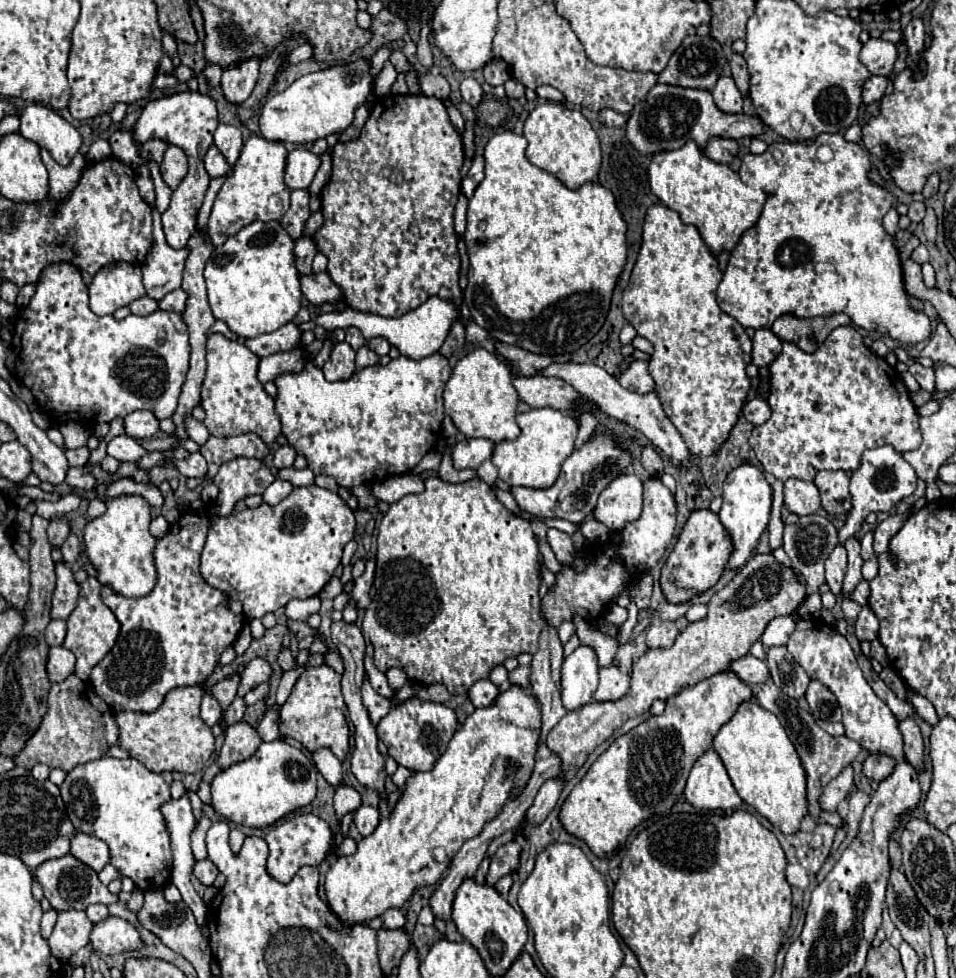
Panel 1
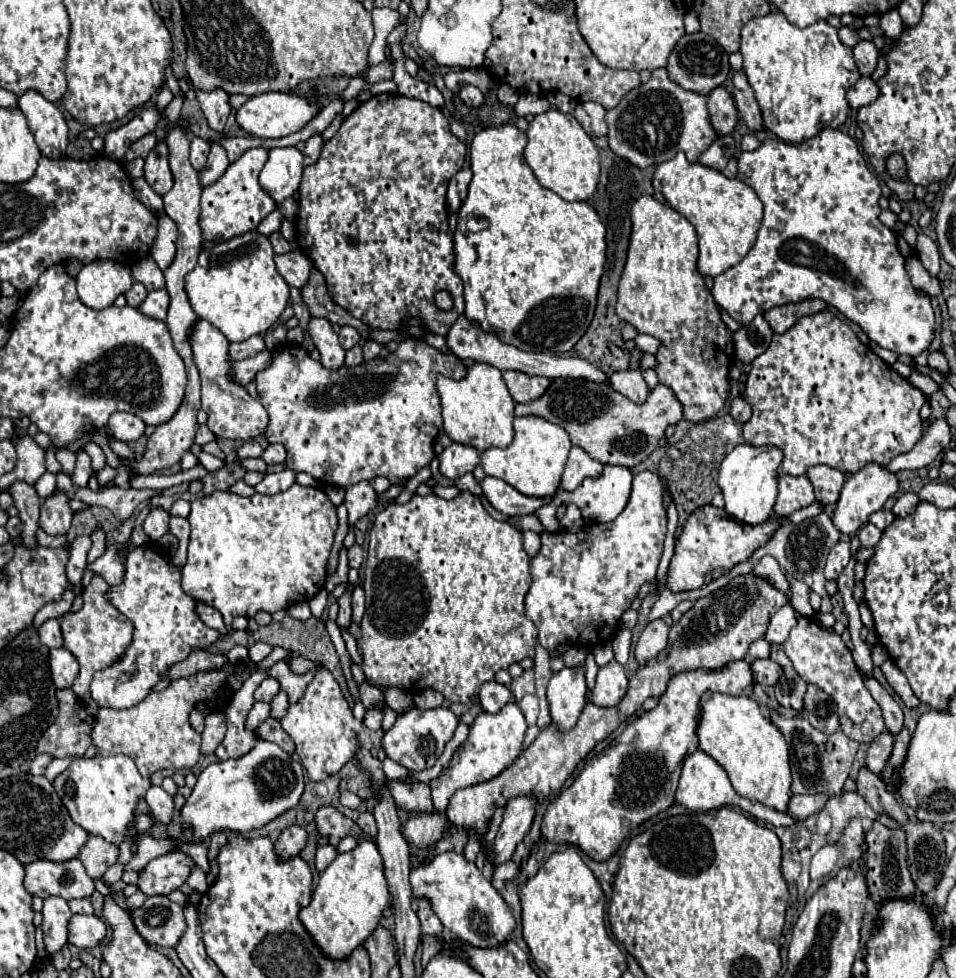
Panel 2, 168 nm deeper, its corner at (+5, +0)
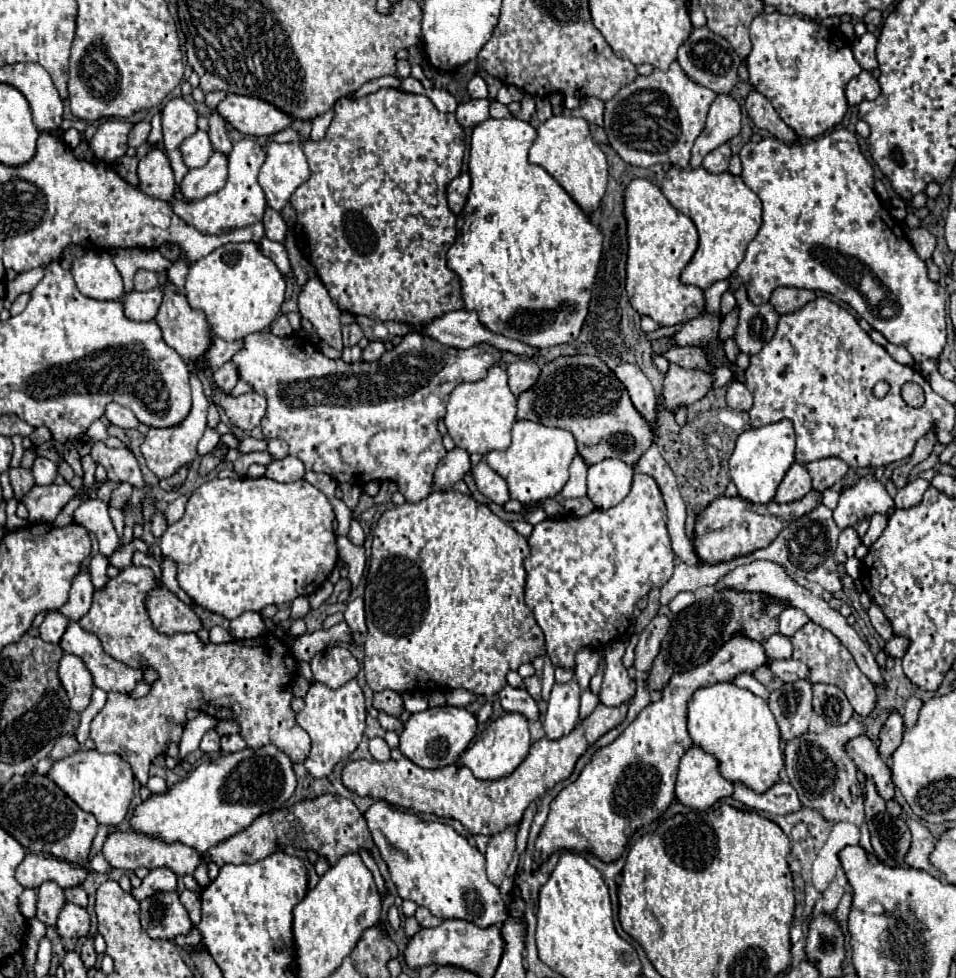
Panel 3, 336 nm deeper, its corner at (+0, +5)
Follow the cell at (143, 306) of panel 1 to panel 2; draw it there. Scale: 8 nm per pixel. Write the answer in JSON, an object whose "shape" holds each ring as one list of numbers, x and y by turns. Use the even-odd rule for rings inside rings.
{"shape":[[133,283,133,287,125,293,125,297,127,297,127,305,131,305,131,307,139,307,143,301,145,301,145,297,147,297,147,289,141,285,141,283]]}

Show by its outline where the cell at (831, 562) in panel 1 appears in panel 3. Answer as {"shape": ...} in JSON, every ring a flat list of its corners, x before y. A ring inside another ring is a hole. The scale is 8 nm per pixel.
{"shape":[[844,528,844,530,840,532,838,548,836,548,836,554,834,554,836,562,842,564,842,562,846,562,848,558,852,558,856,546,860,546,860,536,856,534,856,530,854,530,854,528]]}

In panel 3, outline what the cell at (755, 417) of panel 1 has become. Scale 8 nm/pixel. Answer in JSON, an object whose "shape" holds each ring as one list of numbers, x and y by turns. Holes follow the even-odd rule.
{"shape":[[732,382,728,386,728,392,726,392,726,402,732,410,742,410,742,412,748,412,752,408,752,394,750,390,742,384,742,382]]}

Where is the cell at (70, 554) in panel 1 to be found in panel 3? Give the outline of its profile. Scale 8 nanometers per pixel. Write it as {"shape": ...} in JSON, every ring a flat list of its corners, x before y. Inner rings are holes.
{"shape":[[80,572,80,574,74,578,74,582,72,582,70,598,68,598,68,602,60,608,60,612,62,612,68,620,80,620,80,618,90,610,92,594,94,594,94,588,92,588,92,582,90,582,88,572]]}

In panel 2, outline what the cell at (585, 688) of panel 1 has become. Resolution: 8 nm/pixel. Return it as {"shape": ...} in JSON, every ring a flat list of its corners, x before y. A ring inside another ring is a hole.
{"shape":[[563,667,553,673,547,687,547,701,553,721,561,731,571,729,577,723,579,713,583,711,587,699,587,683,585,683,585,667]]}

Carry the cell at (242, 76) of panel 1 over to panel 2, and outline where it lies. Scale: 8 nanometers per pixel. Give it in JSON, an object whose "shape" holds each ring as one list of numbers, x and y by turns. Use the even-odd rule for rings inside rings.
{"shape":[[187,76,182,79,195,91,197,101,201,103,201,109,203,109,207,121,209,121,209,127,215,129,215,131,223,131,225,121,227,121,227,117,229,117,229,113,231,113,229,93,225,93,223,89,213,89,213,91,209,91,209,93,203,93,201,89,194,87]]}

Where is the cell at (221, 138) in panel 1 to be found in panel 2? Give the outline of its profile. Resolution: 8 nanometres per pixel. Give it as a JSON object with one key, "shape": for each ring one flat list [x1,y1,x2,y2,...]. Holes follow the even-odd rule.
{"shape":[[211,143,211,153,209,153,209,159,207,159,207,167,203,167,203,171,199,171,201,185,207,187,207,185,215,183,227,171,227,167,229,167,227,151,219,143]]}

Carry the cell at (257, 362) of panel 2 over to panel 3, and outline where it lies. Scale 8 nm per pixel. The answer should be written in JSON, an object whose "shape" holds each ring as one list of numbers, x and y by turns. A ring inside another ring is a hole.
{"shape":[[226,362,222,368,218,368,214,374,214,384,222,390,222,392,230,392,236,382,238,382,238,368,232,364,232,362]]}

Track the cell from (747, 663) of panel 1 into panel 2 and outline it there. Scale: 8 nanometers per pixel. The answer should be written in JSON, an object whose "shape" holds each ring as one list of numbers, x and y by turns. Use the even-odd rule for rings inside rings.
{"shape":[[755,659,751,663,751,669,753,669,753,681,761,685,775,685,781,671,779,665,771,659]]}

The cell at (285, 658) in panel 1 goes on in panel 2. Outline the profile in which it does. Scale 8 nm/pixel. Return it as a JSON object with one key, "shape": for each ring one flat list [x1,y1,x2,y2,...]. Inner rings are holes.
{"shape":[[297,657,297,659,289,659,287,661,289,663,289,669,293,671,293,673,307,673,315,663,313,661,307,661,307,659,303,659,303,657]]}

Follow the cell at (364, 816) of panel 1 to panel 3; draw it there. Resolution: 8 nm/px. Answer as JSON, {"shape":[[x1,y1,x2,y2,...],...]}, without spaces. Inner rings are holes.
{"shape":[[376,800,364,812,364,818,402,900,412,900,416,906,428,908,440,920,462,918,480,928,506,920,508,914,502,894,486,878,484,854,450,824,426,822,386,800]]}

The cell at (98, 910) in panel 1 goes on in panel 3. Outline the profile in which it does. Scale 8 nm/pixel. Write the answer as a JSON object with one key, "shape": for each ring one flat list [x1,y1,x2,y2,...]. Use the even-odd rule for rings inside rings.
{"shape":[[82,886,66,888,66,890,64,890,64,896,66,896,68,902,72,902,72,904,76,904,76,906,82,906,82,908,88,906,88,896,86,896,86,892,84,892]]}

